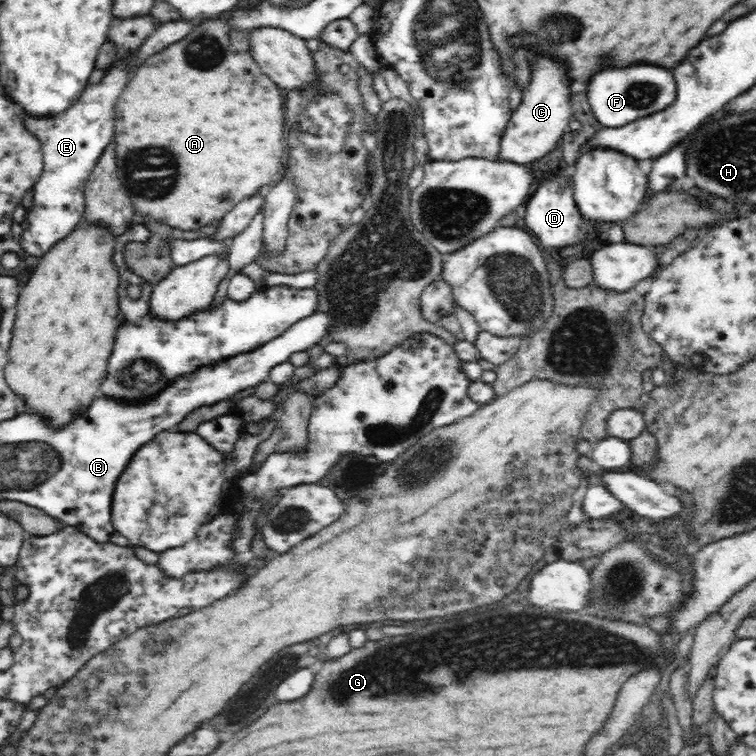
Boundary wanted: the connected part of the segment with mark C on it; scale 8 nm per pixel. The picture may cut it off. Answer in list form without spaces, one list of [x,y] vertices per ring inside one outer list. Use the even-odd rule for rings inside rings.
[[[529,58],[531,74],[533,74],[533,80],[530,85],[524,89],[521,102],[519,106],[511,112],[511,117],[503,130],[502,138],[499,140],[499,158],[502,161],[526,163],[534,162],[538,158],[542,158],[544,154],[548,154],[550,150],[554,150],[556,142],[562,138],[566,126],[570,124],[572,120],[572,111],[570,105],[568,105],[570,82],[568,82],[567,74],[560,74],[554,66],[550,66],[550,62],[542,62],[542,58]]]

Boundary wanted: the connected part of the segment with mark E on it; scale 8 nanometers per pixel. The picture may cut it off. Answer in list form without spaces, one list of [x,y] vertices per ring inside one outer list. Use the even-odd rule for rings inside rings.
[[[152,16],[115,19],[110,24],[107,39],[116,43],[116,58],[114,62],[105,71],[105,75],[98,84],[88,85],[82,96],[68,109],[60,114],[52,117],[30,117],[29,114],[23,112],[22,119],[30,131],[38,136],[41,142],[43,154],[43,171],[40,180],[33,186],[34,201],[33,206],[25,214],[25,220],[21,226],[23,232],[22,246],[26,249],[26,253],[34,254],[34,256],[42,256],[46,254],[46,250],[50,250],[52,244],[57,243],[64,238],[66,234],[73,231],[75,226],[85,214],[85,184],[90,178],[91,170],[98,162],[99,156],[102,154],[103,148],[115,138],[115,102],[119,94],[126,88],[127,82],[134,74],[134,70],[127,70],[123,60],[127,59],[147,38],[150,33],[156,28],[156,24],[151,19]]]

